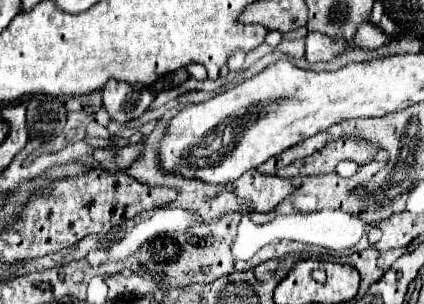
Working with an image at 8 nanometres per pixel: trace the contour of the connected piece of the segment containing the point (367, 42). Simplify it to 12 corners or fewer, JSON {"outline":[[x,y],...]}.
{"outline":[[361,25],[357,43],[377,49],[391,35],[381,33],[373,25]]}

